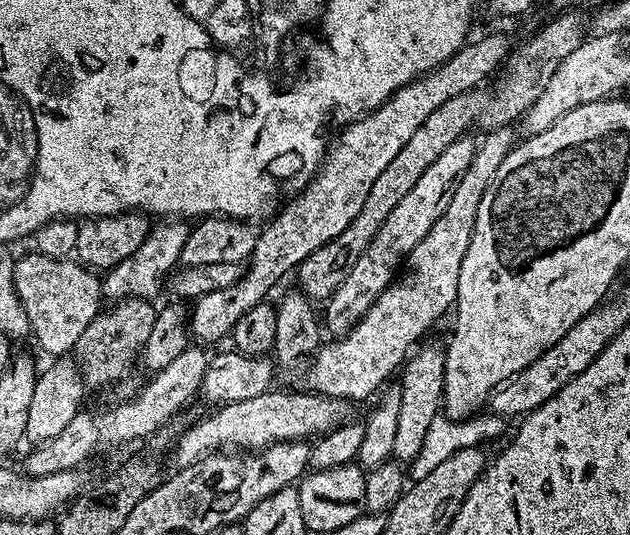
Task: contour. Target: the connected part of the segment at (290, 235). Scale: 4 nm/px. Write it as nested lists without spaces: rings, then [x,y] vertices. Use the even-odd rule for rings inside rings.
[[[491,32],[480,40],[474,40],[464,44],[463,49],[445,61],[440,68],[426,72],[413,82],[401,86],[401,90],[394,92],[381,107],[360,116],[342,129],[336,135],[339,136],[336,140],[330,141],[323,162],[311,181],[295,194],[299,196],[293,197],[279,213],[276,211],[270,217],[271,224],[265,225],[256,235],[243,277],[225,290],[213,290],[213,294],[205,294],[201,300],[194,301],[189,312],[189,332],[194,339],[196,336],[197,339],[204,340],[199,342],[207,345],[222,336],[230,337],[237,320],[247,310],[253,310],[253,306],[264,303],[270,297],[267,295],[270,294],[271,287],[286,272],[294,273],[303,260],[337,238],[353,222],[353,218],[360,213],[365,198],[369,198],[369,190],[373,187],[373,182],[377,182],[381,170],[385,170],[385,166],[389,166],[389,162],[397,158],[401,146],[405,146],[405,142],[413,138],[414,132],[421,127],[421,122],[425,122],[425,118],[429,118],[429,114],[433,114],[437,106],[445,106],[445,102],[449,102],[449,98],[457,94],[472,92],[484,83],[486,76],[494,77],[500,71],[512,47],[510,38],[499,32]]]

